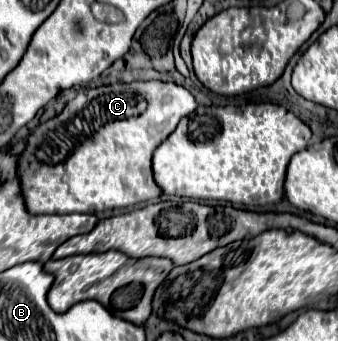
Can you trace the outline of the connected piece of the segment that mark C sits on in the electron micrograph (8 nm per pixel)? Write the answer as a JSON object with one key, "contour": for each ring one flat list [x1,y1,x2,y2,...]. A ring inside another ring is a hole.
{"contour":[[152,80,152,82,110,84,110,86,90,88,88,92,80,92,74,100,70,100,70,102,66,104,66,108,64,108,58,116,42,122,42,124,38,124,38,126,34,128,34,132,28,136,28,142,26,142,24,152,18,156,18,178,20,178,20,190,22,190,22,194,24,194,26,210,28,210,30,214,72,214,72,212,96,214,96,212,102,212,102,210,126,208,126,206,134,206,134,204,138,204,138,202,146,202,146,200,158,198,158,196,160,196,160,188,156,186,156,182,154,182,154,178,152,178,152,164,150,164,152,154,154,154,154,150,162,144,162,140,168,138,168,136,174,132,174,128,176,128,176,124,180,122,180,118,188,116,188,114,194,112,194,110,196,110,196,100,194,100,194,96,192,96,186,88,182,88,182,86,174,84,174,82,156,82,156,80]]}

